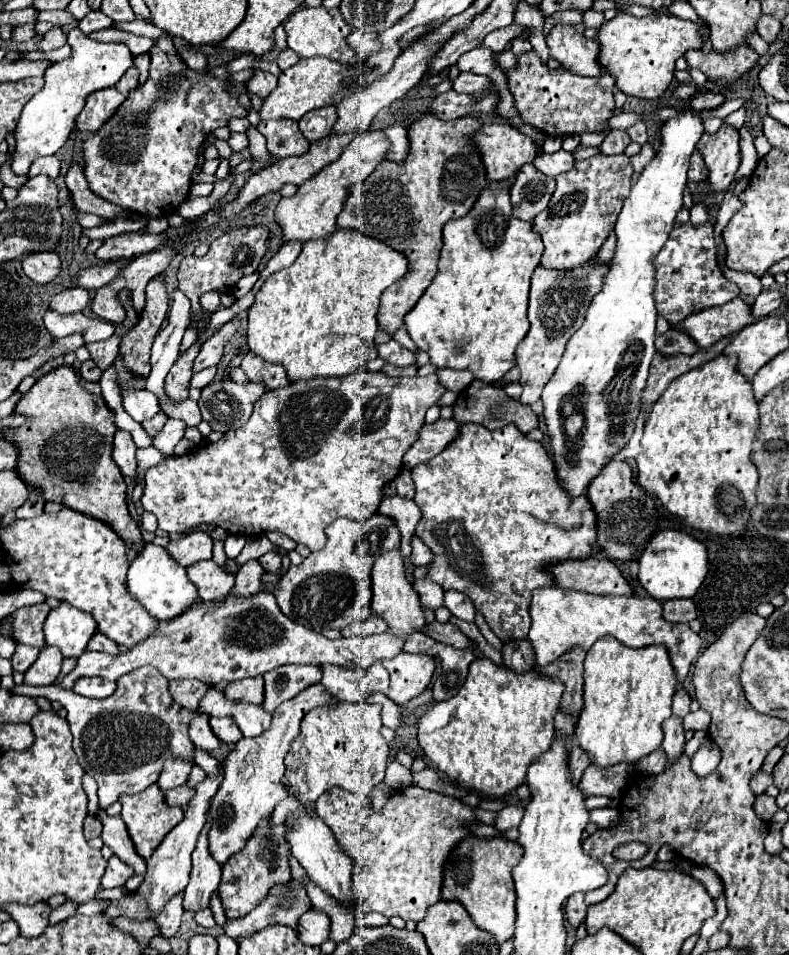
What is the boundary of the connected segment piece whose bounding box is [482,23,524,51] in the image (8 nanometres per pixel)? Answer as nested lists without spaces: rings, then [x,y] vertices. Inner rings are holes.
[[[512,23],[512,25],[508,25],[508,27],[502,27],[502,29],[492,31],[492,33],[482,41],[482,45],[488,47],[488,49],[492,49],[492,51],[502,51],[502,49],[506,49],[506,45],[508,45],[510,41],[514,41],[516,37],[520,37],[522,31],[524,31],[522,25]]]

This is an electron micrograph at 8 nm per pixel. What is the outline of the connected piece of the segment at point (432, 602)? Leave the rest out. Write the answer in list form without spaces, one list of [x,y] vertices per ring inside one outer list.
[[[428,577],[418,579],[418,581],[414,583],[414,591],[420,595],[422,607],[426,607],[426,609],[436,611],[436,609],[444,603],[444,601],[442,601],[442,597],[444,597],[444,589],[442,589],[438,583],[430,581]]]

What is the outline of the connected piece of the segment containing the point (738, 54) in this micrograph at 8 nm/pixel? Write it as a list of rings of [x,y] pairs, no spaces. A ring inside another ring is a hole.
[[[742,43],[736,47],[736,51],[730,53],[704,53],[702,49],[690,49],[686,51],[684,59],[690,67],[700,69],[706,77],[734,81],[758,61],[758,53],[748,43]]]

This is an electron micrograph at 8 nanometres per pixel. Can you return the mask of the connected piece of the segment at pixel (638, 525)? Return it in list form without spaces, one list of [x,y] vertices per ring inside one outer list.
[[[620,459],[610,461],[602,469],[602,473],[592,481],[588,489],[588,501],[596,513],[596,545],[590,555],[598,557],[600,553],[604,553],[606,559],[612,559],[612,561],[638,559],[650,535],[658,531],[656,527],[658,511],[656,511],[654,493],[644,491],[634,481],[630,465]]]

